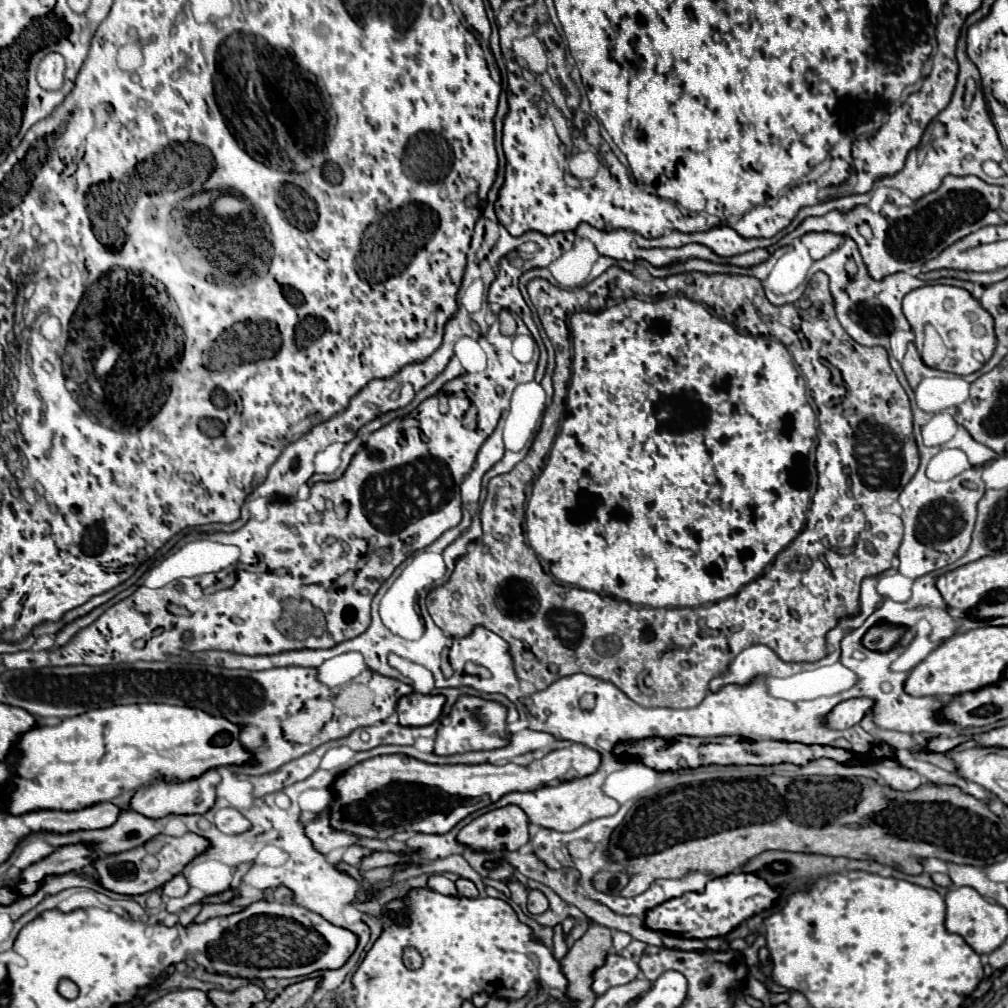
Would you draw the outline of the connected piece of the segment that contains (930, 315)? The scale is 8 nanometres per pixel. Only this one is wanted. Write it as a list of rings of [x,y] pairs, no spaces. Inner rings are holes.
[[[926,285],[920,289],[910,291],[904,297],[904,315],[916,335],[916,347],[922,351],[924,343],[924,325],[930,323],[942,337],[944,345],[948,347],[946,359],[936,367],[940,371],[956,373],[956,375],[970,375],[978,371],[994,353],[996,337],[994,337],[994,321],[986,309],[966,291],[950,285]]]

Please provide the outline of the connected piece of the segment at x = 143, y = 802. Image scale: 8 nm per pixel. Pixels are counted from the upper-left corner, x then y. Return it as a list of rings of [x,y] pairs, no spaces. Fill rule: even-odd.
[[[214,769],[206,771],[204,775],[200,775],[196,779],[184,781],[184,783],[168,783],[168,781],[158,779],[150,787],[138,789],[128,803],[128,809],[136,811],[144,817],[152,817],[152,819],[160,819],[160,817],[166,817],[172,813],[174,815],[202,815],[208,809],[212,809],[212,805],[216,801],[216,785],[218,783],[220,783],[220,775]]]

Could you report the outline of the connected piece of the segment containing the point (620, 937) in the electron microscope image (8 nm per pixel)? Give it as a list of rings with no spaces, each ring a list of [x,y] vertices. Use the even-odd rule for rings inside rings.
[[[616,931],[616,933],[614,933],[614,953],[616,953],[616,955],[622,955],[630,941],[632,941],[632,937],[630,937],[630,935]]]

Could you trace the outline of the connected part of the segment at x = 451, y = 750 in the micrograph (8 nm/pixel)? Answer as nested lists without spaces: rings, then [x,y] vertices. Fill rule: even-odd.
[[[464,695],[456,701],[450,713],[450,721],[442,725],[436,733],[436,755],[456,755],[466,751],[482,751],[482,749],[498,749],[508,745],[506,733],[506,709],[494,701],[486,701],[482,697]]]

